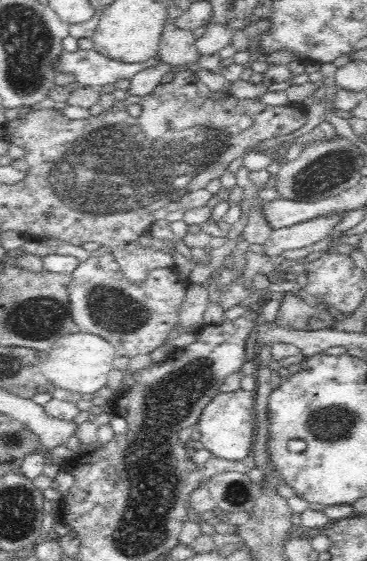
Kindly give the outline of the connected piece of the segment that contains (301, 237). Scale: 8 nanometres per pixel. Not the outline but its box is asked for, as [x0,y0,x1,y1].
[261,217,340,256]

